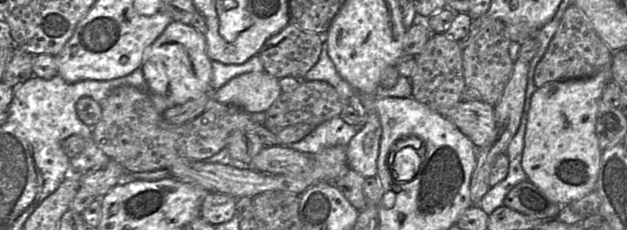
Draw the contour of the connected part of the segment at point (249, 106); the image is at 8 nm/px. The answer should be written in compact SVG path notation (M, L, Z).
M249 72L232 78L213 92L213 99L247 113L266 112L282 93L279 79L263 72Z

